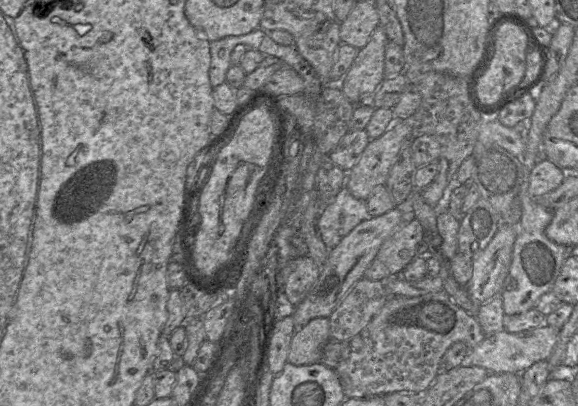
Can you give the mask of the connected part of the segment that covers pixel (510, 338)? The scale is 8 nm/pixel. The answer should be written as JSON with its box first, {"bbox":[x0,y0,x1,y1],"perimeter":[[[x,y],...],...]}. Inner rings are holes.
{"bbox":[462,325,559,375],"perimeter":[[[544,325],[519,333],[510,333],[506,330],[486,335],[483,341],[469,350],[462,361],[463,366],[476,366],[495,374],[512,373],[520,375],[539,361],[547,361],[558,339],[559,329]]]}

